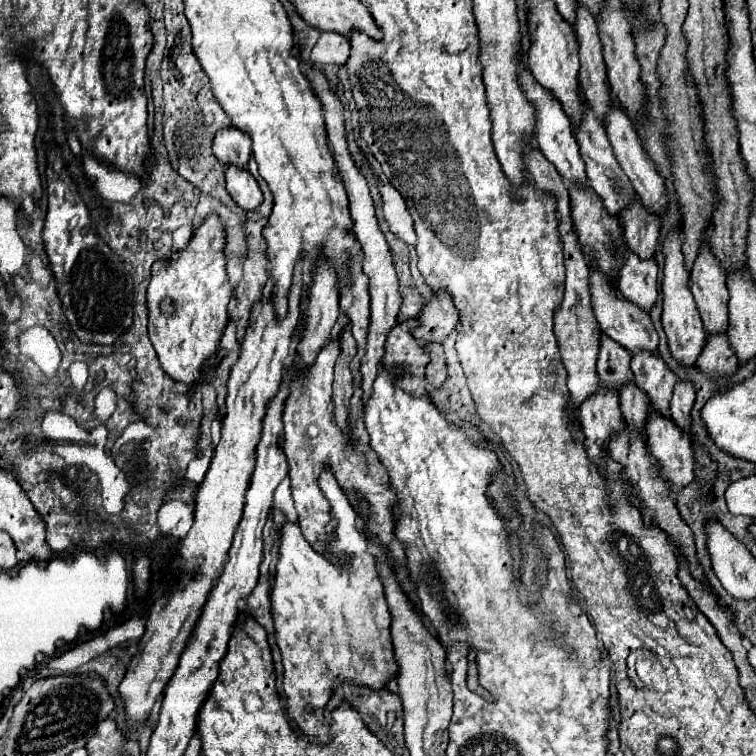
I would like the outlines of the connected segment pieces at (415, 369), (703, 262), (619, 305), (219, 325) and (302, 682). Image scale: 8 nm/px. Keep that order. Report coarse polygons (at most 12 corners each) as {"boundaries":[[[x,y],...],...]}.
{"boundaries":[[[418,322],[396,324],[382,364],[408,372],[396,384],[414,392],[424,380],[428,352],[412,338]],[[704,242],[690,292],[706,334],[728,328],[726,276]],[[590,274],[596,320],[630,354],[654,352],[648,312]],[[206,216],[152,266],[148,336],[192,386],[220,350],[234,286]],[[332,472],[334,564],[286,522],[270,594],[288,714],[336,682],[386,690],[392,614]]]}

